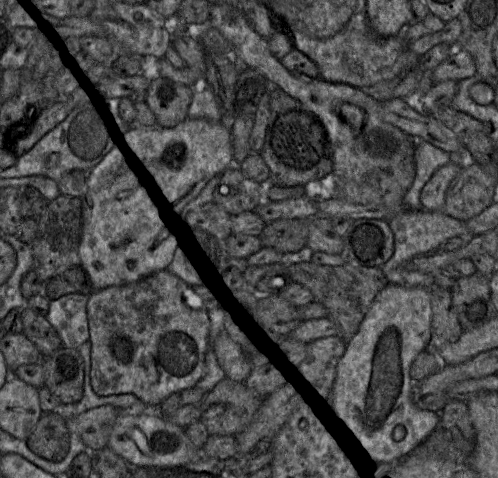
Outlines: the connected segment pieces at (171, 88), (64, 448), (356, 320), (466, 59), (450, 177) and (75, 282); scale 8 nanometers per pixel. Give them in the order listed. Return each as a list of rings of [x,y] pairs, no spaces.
[[[158,76],[151,80],[146,101],[156,116],[157,124],[172,128],[188,118],[194,88]]]
[[[55,411],[42,413],[26,443],[35,455],[51,462],[62,461],[70,446],[66,421]]]
[[[309,261],[295,263],[288,268],[292,282],[307,287],[314,301],[325,306],[328,317],[337,327],[338,335],[345,340],[351,339],[357,333],[377,294],[388,284],[381,267],[365,267],[348,262],[341,266],[328,266]]]
[[[456,47],[452,54],[430,73],[430,77],[433,83],[439,83],[446,80],[459,81],[476,74],[472,55],[461,47]]]
[[[448,163],[433,174],[421,192],[420,201],[423,209],[442,211],[447,190],[461,169],[460,165]]]
[[[81,266],[69,267],[43,282],[42,294],[50,301],[68,294],[89,296],[93,288],[88,274]]]

